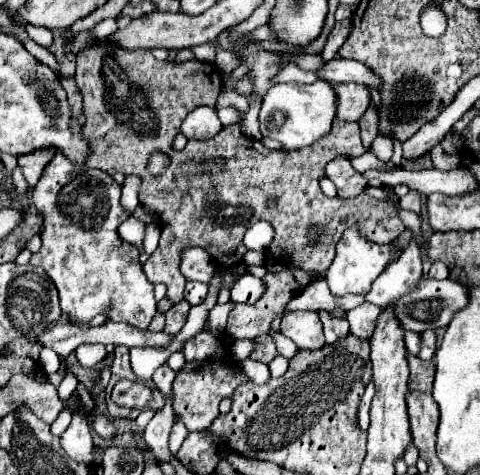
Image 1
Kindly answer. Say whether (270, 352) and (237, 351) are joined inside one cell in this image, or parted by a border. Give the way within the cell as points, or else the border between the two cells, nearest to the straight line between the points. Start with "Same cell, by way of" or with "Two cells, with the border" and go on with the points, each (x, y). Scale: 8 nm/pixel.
Two cells, with the border (250, 358), (252, 352), (254, 352), (254, 350), (257, 348), (257, 340), (255, 339)

